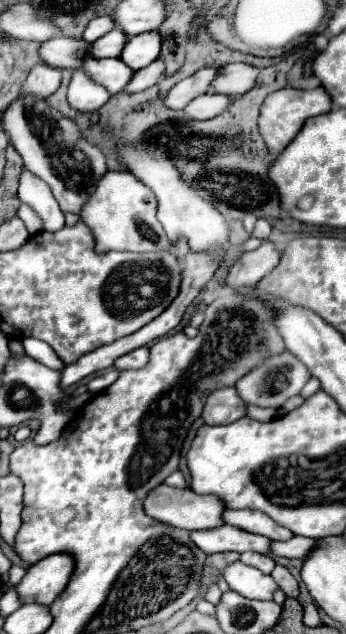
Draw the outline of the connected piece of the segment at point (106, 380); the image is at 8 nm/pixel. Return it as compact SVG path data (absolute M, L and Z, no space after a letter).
M111 369L106 373L95 376L87 384L88 391L92 393L100 393L106 388L108 388L113 382L115 382L119 377L119 371L116 369Z

